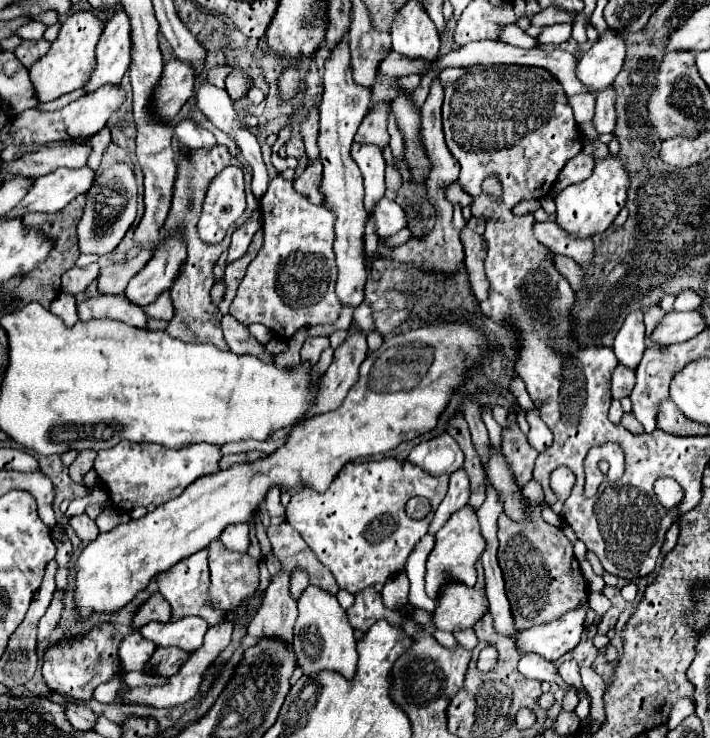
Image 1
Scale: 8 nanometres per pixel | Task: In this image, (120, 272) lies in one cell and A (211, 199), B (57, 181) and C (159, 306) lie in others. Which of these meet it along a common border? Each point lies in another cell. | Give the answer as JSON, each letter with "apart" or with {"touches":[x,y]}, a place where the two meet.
{"A":"apart","B":"apart","C":"apart"}

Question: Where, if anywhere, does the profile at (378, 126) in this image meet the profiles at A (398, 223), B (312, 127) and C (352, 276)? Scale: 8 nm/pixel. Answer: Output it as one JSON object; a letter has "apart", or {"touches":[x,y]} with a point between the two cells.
{"A":"apart","B":"apart","C":{"touches":[358,126]}}

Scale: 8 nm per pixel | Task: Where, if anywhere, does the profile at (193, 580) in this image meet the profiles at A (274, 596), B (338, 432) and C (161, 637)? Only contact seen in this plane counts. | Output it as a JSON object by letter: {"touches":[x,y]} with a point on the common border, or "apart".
{"A":"apart","B":{"touches":[180,561]},"C":{"touches":[193,615]}}

